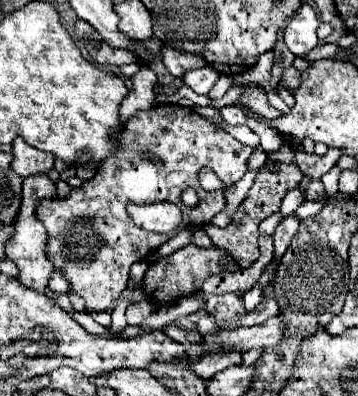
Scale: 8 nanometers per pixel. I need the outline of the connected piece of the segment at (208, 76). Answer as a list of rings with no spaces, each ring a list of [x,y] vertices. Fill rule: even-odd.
[[[203,66],[203,68],[197,68],[197,70],[189,70],[185,76],[183,76],[185,84],[189,88],[193,88],[197,94],[207,94],[215,82],[219,80],[219,72],[215,68],[209,68],[209,66]]]

